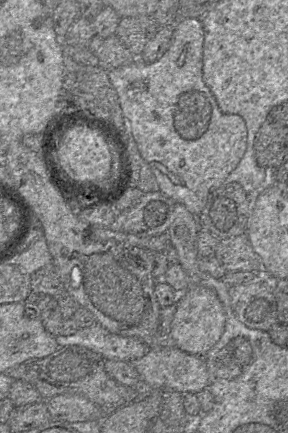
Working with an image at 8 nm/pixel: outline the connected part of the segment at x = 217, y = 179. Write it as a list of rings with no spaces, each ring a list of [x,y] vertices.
[[[200,18],[179,19],[174,25],[171,44],[168,50],[158,60],[152,63],[145,63],[136,58],[127,65],[108,70],[108,77],[117,92],[122,113],[128,120],[130,131],[137,144],[140,155],[148,163],[156,178],[159,191],[174,203],[184,205],[187,210],[196,217],[203,211],[207,203],[208,195],[213,190],[220,187],[225,182],[228,175],[238,166],[247,148],[247,126],[244,119],[238,114],[224,113],[218,106],[211,90],[203,80],[203,42],[204,27]]]

